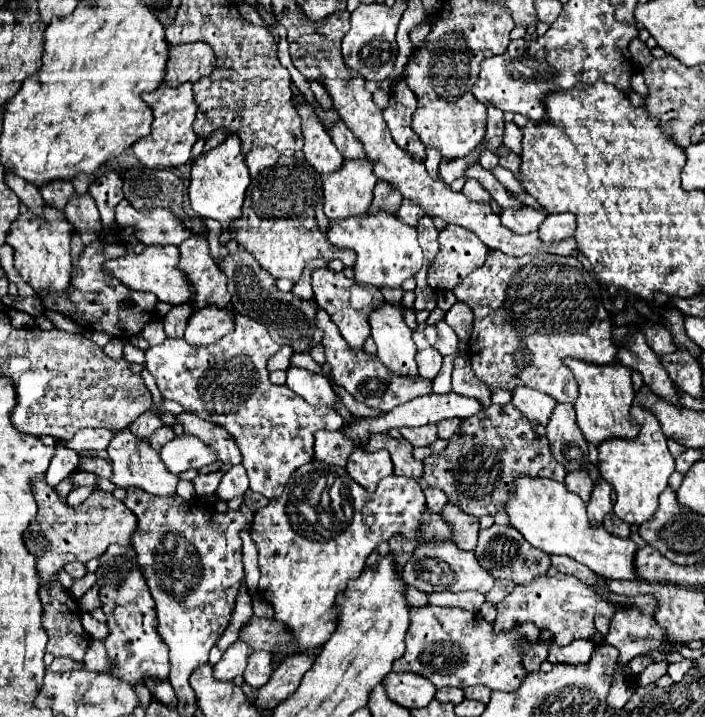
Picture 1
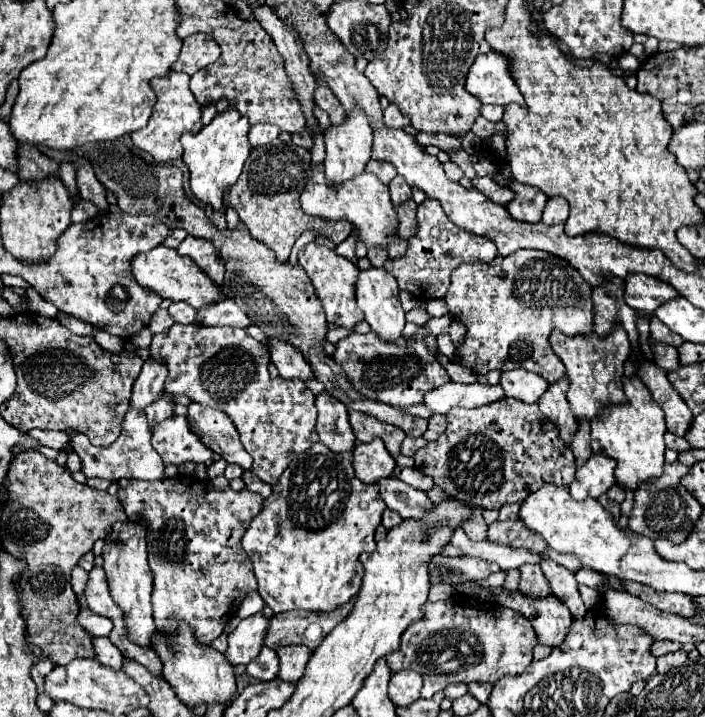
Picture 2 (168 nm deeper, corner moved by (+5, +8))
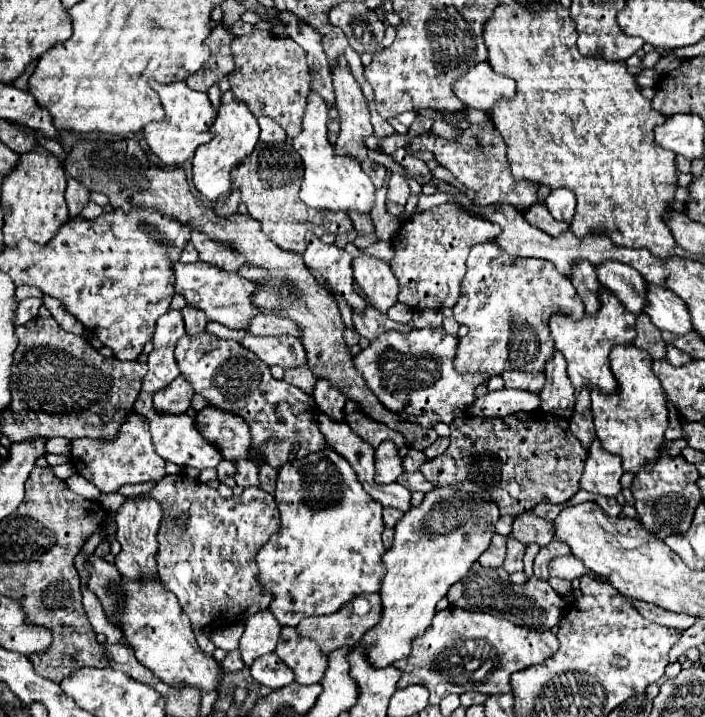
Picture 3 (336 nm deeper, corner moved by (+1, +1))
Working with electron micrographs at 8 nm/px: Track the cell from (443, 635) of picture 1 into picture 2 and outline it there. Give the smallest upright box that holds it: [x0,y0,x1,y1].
[386,596,538,698]

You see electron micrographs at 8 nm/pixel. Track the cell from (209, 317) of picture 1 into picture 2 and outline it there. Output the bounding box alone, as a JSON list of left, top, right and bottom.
[198,300,252,328]

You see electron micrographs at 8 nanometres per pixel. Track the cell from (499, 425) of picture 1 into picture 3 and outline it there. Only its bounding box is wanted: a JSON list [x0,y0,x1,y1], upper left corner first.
[420,409,588,515]

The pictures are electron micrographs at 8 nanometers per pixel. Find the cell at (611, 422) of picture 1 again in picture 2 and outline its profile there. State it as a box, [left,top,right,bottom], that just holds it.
[550,324,632,420]

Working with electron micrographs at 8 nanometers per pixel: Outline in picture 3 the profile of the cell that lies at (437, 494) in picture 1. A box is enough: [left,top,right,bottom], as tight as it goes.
[396,471,434,493]

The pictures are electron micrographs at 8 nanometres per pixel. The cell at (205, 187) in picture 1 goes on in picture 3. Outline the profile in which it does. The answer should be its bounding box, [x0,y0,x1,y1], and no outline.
[192,91,258,203]

